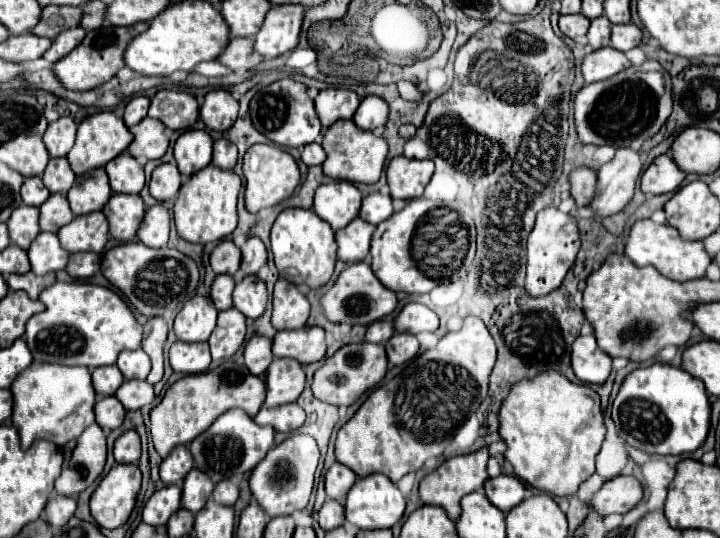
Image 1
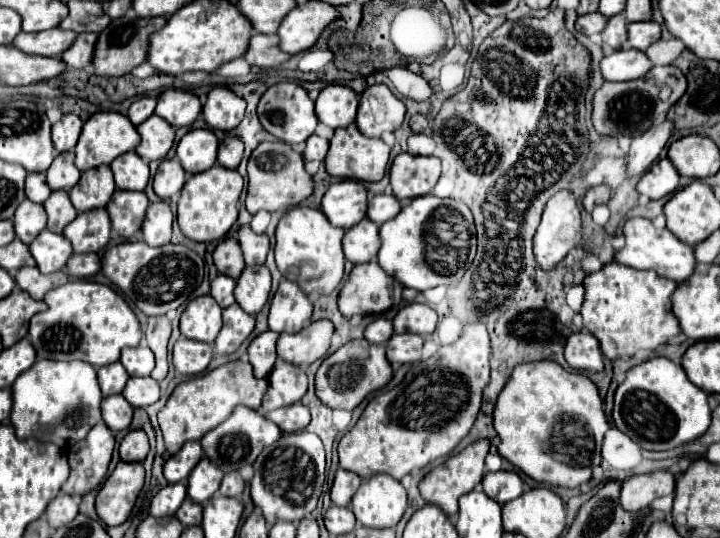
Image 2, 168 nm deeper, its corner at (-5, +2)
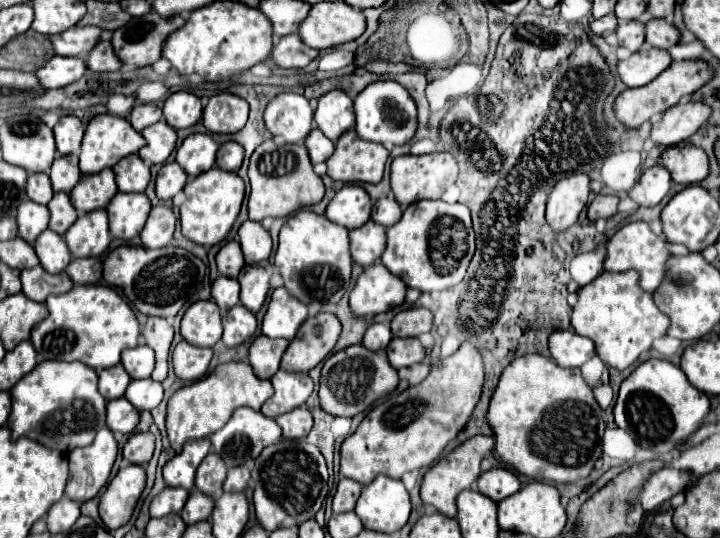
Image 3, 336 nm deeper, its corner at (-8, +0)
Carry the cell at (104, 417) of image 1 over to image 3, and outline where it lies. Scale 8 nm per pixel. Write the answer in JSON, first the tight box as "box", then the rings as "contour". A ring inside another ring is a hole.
{"box":[106,397,140,435],"contour":[[[124,397],[114,399],[114,401],[108,403],[106,425],[112,431],[120,431],[120,433],[130,435],[136,429],[136,425],[138,425],[138,417],[140,417],[140,413]]]}

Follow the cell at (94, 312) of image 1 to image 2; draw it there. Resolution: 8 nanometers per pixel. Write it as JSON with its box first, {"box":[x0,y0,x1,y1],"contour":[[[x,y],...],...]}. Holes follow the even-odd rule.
{"box":[29,281,141,367],"contour":[[[69,281],[51,289],[45,299],[47,311],[37,313],[29,321],[29,341],[37,351],[37,359],[55,361],[87,361],[103,367],[119,361],[123,347],[137,347],[141,329],[135,313],[111,287],[93,281]]]}

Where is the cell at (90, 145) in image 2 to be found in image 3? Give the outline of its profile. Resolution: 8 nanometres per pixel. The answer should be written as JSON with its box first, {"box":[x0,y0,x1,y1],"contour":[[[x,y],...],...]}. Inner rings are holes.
{"box":[80,115,144,175],"contour":[[[96,115],[86,127],[84,139],[82,139],[82,153],[80,153],[80,171],[84,175],[88,173],[100,173],[106,167],[114,167],[122,157],[130,153],[138,153],[140,147],[144,147],[144,137],[138,133],[128,119],[118,115]]]}

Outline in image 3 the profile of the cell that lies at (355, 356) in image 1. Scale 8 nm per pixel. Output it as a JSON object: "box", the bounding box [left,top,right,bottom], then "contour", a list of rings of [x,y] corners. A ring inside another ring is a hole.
{"box":[320,345,398,417],"contour":[[[350,345],[324,361],[320,375],[320,407],[336,417],[354,417],[396,387],[398,373],[388,363],[384,349],[370,351],[364,345]]]}

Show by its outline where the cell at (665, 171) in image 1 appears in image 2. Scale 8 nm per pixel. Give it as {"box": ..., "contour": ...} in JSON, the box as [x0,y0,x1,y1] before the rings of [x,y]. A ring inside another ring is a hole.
{"box":[637,157,679,199],"contour":[[[667,157],[653,163],[651,169],[645,171],[637,183],[637,191],[641,195],[647,195],[649,199],[661,199],[673,193],[677,187],[679,187],[679,173]]]}

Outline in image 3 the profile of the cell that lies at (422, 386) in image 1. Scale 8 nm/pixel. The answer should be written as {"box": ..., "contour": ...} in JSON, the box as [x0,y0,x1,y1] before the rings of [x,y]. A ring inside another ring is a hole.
{"box":[340,341,484,485],"contour":[[[466,341],[466,343],[462,343],[462,347],[454,355],[434,361],[432,369],[430,369],[430,375],[422,383],[418,383],[414,387],[408,387],[402,393],[390,395],[388,399],[384,399],[380,405],[376,405],[362,419],[358,429],[350,437],[346,437],[344,443],[342,443],[340,475],[350,477],[350,479],[354,479],[362,485],[368,485],[380,473],[388,475],[388,477],[394,477],[394,479],[400,479],[408,471],[430,467],[440,457],[444,447],[464,429],[464,425],[472,417],[472,411],[474,411],[474,407],[480,399],[480,393],[482,393],[482,385],[484,385],[482,355],[480,355],[476,345]]]}

